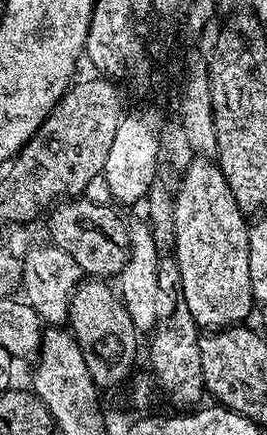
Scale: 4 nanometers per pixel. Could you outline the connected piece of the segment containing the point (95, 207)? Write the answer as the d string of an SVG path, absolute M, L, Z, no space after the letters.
M66 198L61 202L55 203L49 209L50 216L50 236L49 239L59 248L64 250L64 254L72 254L76 258L76 266L80 266L83 273L90 278L111 278L117 277L122 273L126 266L128 255L128 232L118 221L116 213L112 212L106 204L93 204L87 198Z

